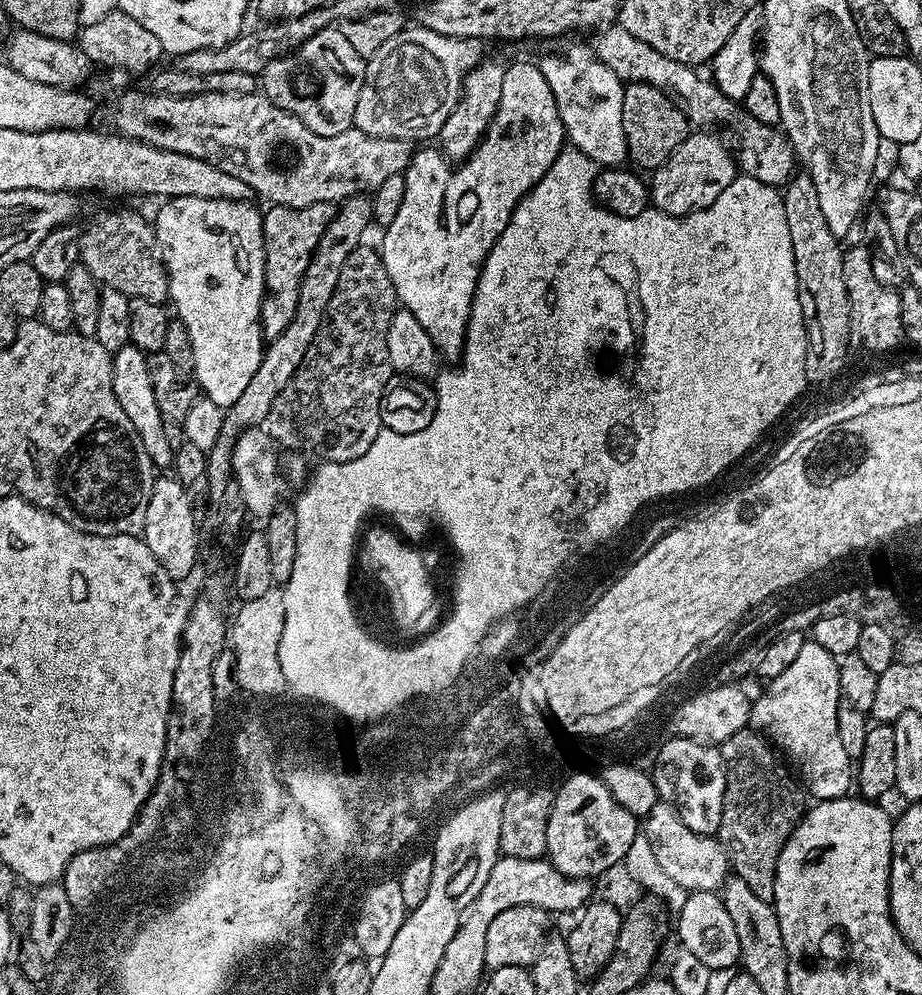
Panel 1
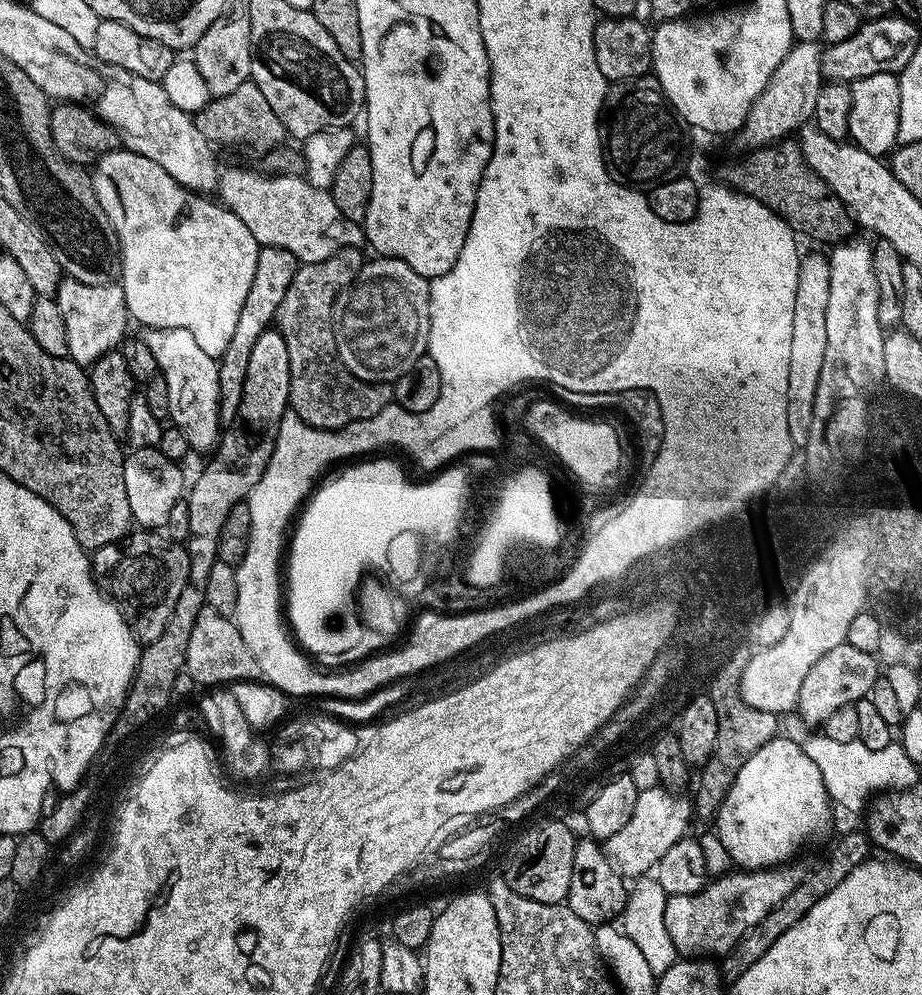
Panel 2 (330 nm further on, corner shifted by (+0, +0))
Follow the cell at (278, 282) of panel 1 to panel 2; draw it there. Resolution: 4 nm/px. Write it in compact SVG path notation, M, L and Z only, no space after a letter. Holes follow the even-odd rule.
M278 246L261 247L258 266L254 266L254 282L250 282L250 294L246 294L246 302L242 302L242 310L238 313L238 326L234 326L234 335L218 358L221 425L227 426L235 421L238 404L242 401L250 353L263 332L273 327L278 306L282 306L282 298L286 298L286 290L290 290L290 282L294 282L294 274L300 267L300 261L290 254L290 250L282 250Z

